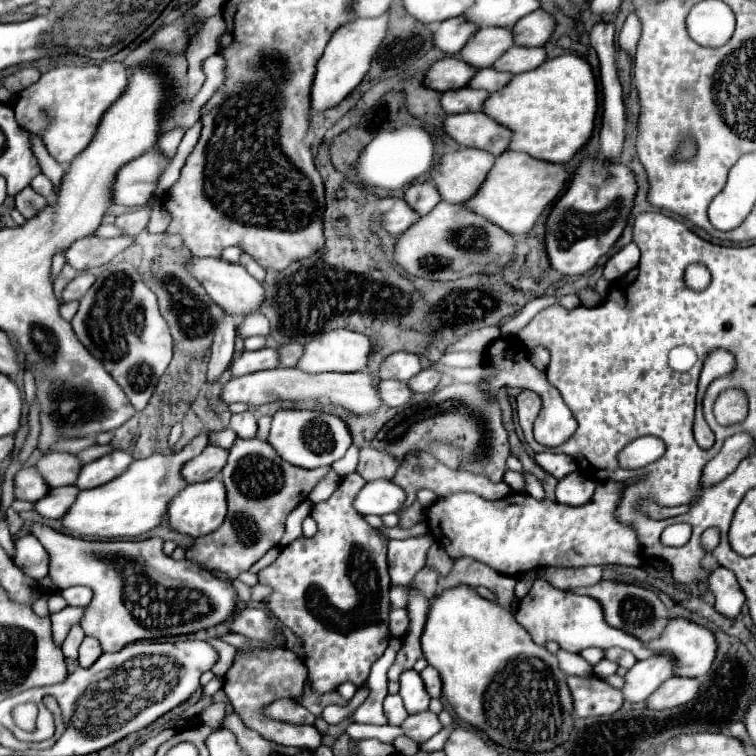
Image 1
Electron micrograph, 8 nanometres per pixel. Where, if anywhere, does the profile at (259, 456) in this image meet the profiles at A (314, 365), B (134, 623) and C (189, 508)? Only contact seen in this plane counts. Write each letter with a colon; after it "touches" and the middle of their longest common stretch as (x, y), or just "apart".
A: apart
B: touches (198, 565)
C: touches (226, 510)

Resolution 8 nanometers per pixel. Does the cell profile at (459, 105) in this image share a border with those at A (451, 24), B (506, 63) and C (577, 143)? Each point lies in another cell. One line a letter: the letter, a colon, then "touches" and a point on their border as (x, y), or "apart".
A: apart
B: apart
C: touches (485, 101)

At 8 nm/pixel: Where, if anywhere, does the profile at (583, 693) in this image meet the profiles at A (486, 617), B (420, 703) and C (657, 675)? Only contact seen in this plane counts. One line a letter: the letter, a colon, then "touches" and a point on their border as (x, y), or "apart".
A: touches (570, 694)
B: apart
C: touches (623, 696)

